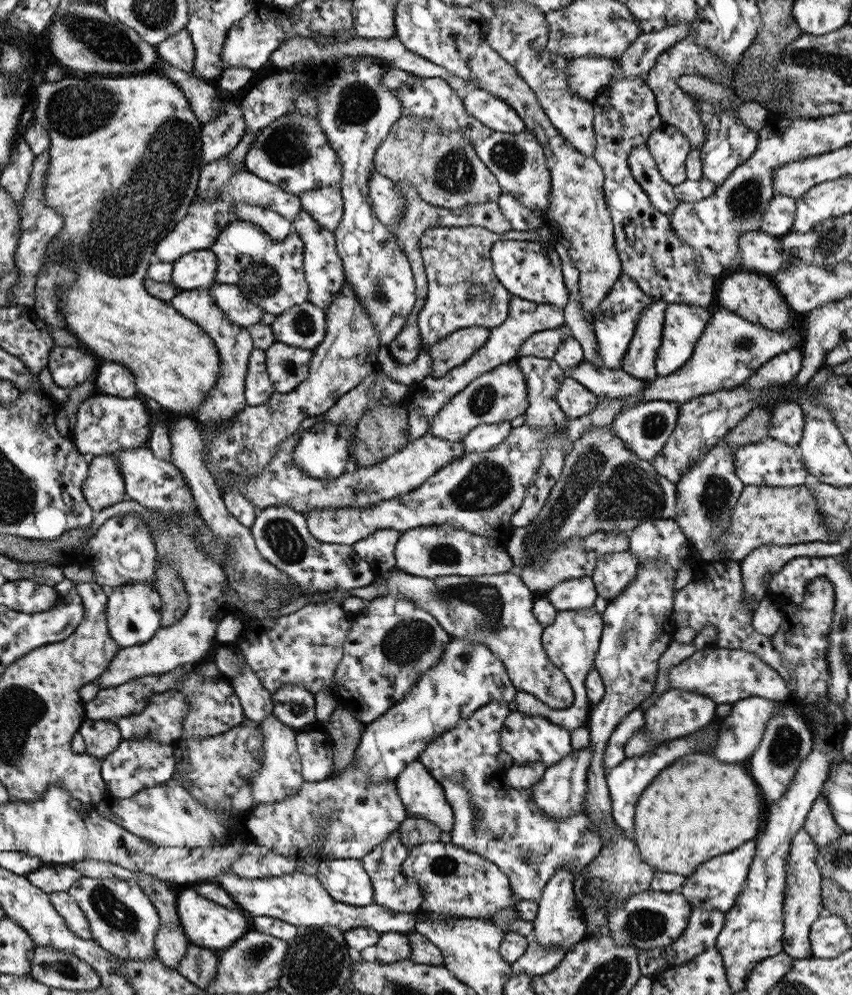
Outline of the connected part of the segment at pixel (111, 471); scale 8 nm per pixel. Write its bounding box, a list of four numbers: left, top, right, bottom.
[82,455,126,514]

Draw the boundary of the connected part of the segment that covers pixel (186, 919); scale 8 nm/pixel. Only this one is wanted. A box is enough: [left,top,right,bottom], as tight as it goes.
[177,888,248,953]

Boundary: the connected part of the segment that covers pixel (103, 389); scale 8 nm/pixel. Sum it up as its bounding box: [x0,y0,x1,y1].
[94,361,138,398]

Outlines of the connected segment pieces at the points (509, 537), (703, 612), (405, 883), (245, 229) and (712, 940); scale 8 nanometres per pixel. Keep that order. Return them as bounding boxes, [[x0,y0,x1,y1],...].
[[504,425,678,576],[671,559,791,685],[361,830,424,912],[209,220,308,316],[638,908,725,977]]

